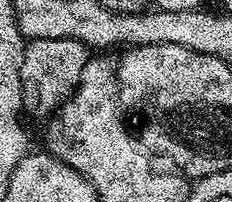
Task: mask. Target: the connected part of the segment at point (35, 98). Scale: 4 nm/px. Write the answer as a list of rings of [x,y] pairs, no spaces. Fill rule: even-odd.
[[[28,40],[20,67],[23,111],[48,118],[67,102],[80,85],[82,70],[90,58],[90,49],[77,40]]]

